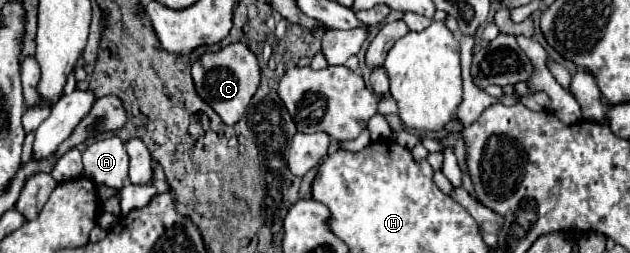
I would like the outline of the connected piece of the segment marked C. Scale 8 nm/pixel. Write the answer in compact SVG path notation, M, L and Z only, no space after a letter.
M231 43L219 51L205 53L193 63L191 73L199 97L221 117L225 125L235 125L245 115L245 109L255 95L261 79L259 61L243 43Z

